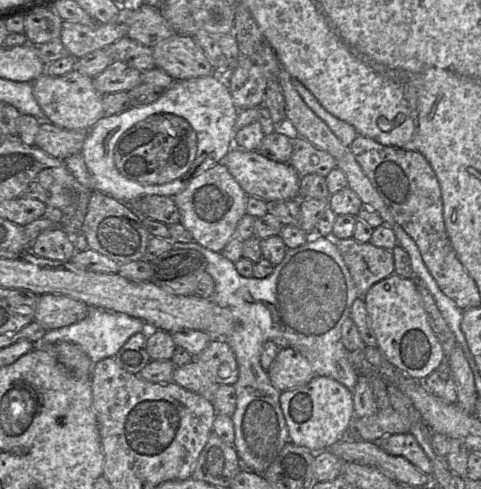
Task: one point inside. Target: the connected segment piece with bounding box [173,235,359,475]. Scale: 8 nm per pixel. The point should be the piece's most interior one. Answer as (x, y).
(303, 304)

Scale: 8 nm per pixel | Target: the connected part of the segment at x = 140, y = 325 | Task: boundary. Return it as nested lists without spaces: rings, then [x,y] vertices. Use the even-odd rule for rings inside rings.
[[[90,308],[88,315],[83,320],[48,331],[42,338],[41,343],[74,343],[80,346],[94,363],[97,363],[105,358],[114,357],[130,337],[147,330],[146,323],[138,318],[104,308]]]

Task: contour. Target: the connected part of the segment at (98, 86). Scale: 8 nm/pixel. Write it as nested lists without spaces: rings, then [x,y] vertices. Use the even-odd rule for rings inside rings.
[[[116,61],[93,78],[95,89],[102,95],[130,91],[142,83],[141,71]]]

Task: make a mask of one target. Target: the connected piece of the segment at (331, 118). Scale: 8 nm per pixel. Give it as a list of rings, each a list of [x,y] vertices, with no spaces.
[[[292,78],[292,84],[307,106],[329,126],[344,145],[350,146],[358,135],[356,129],[328,112],[299,80]]]

